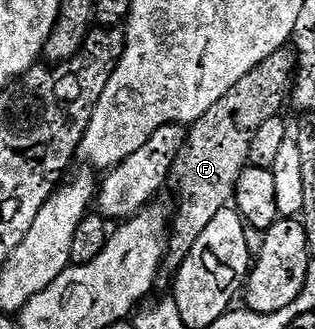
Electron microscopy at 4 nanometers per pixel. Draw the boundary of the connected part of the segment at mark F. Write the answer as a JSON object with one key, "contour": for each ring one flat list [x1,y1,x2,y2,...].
{"contour":[[289,45,280,47,278,51,271,53,271,57,267,57,267,61,259,61,259,65,255,65,255,69,247,73,247,77,235,81,235,85,231,85,231,89,223,93,223,97,219,97,219,101,215,101,215,105,211,105,211,109,207,109,207,113,203,113,203,117,199,117,188,128,188,139,175,158,174,167,169,173,168,186,173,187,174,193,177,194,178,207,177,212,172,212,171,226,167,231,163,264,166,272,176,273,181,268,195,241,199,241,199,233,203,233,203,229,211,225,215,213,230,206,237,188,239,173,243,173,249,166,251,137,255,137,255,132,259,125,263,125,263,121,278,118,282,114,281,110,284,109,285,103,287,107,296,74,297,57,294,48]]}

